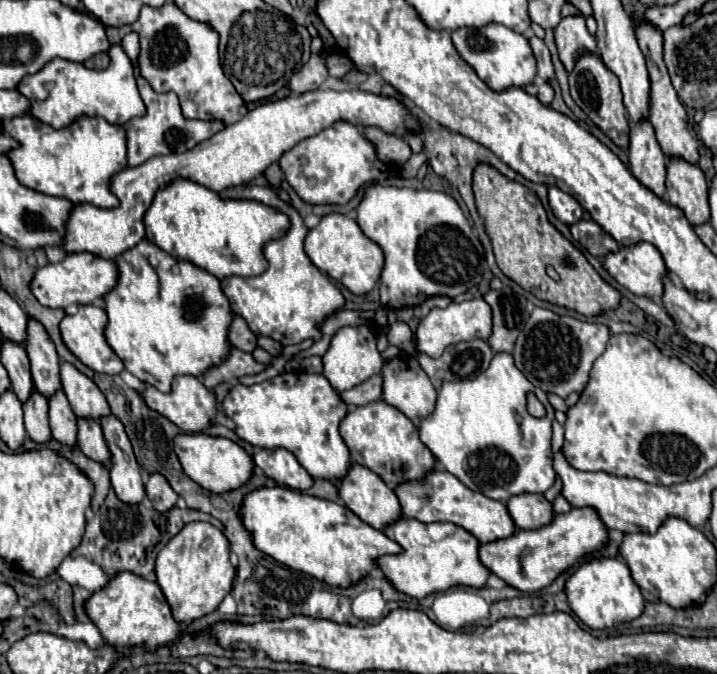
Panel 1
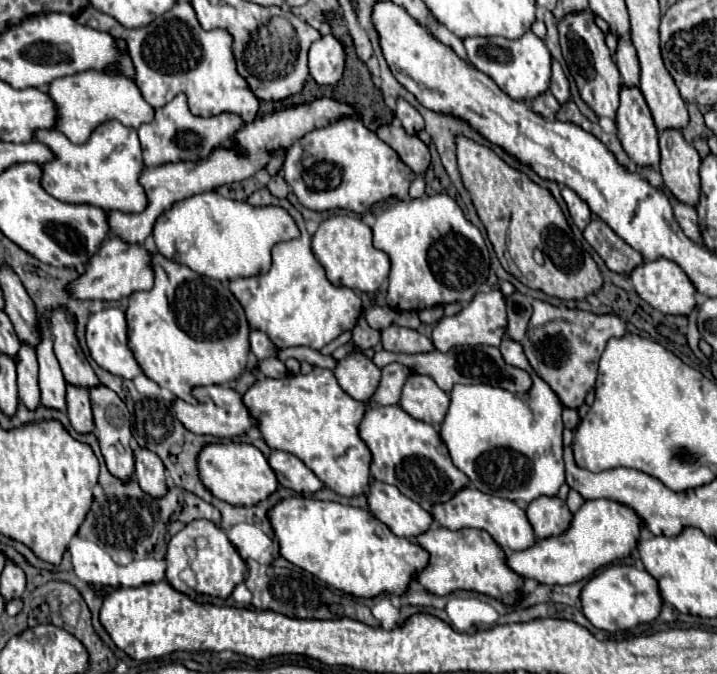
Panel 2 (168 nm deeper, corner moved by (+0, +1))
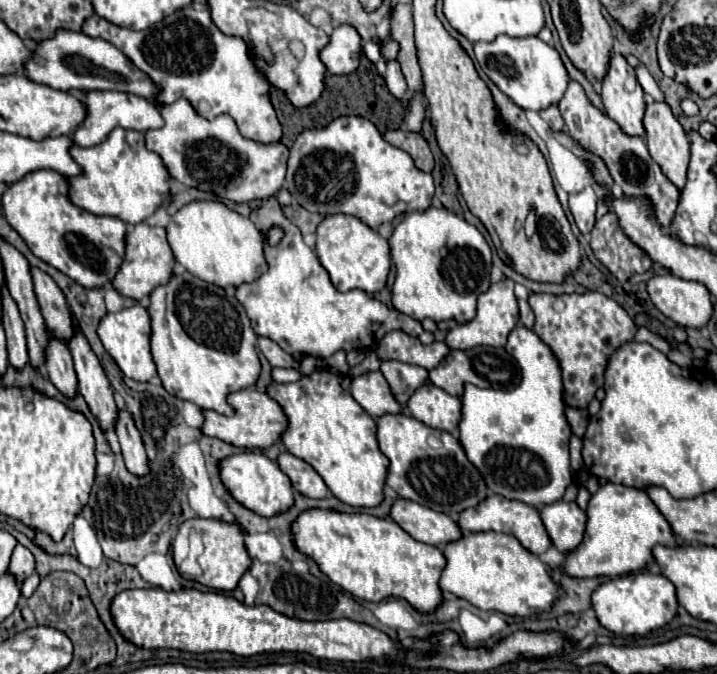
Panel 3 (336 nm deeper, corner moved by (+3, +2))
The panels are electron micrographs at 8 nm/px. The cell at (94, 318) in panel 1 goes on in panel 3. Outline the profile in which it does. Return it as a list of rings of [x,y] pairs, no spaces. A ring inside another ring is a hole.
[[[134,305],[116,313],[106,313],[98,323],[98,337],[106,353],[116,361],[126,377],[134,381],[148,381],[156,375],[156,367],[150,357],[150,317],[144,307]]]

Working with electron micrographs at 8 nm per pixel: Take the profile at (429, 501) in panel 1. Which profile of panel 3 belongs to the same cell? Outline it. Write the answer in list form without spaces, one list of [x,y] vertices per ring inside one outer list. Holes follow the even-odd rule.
[[[490,495],[484,501],[480,501],[480,505],[472,507],[472,509],[464,509],[464,513],[460,513],[460,519],[456,523],[464,533],[466,531],[500,531],[500,533],[512,535],[524,545],[524,549],[528,549],[534,555],[544,553],[552,545],[550,537],[542,525],[542,519],[534,507],[530,507],[522,501],[510,501],[500,495]]]

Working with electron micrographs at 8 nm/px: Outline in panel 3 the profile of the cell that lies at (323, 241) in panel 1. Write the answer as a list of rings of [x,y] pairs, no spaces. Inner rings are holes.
[[[328,215],[318,225],[316,237],[316,255],[338,291],[360,289],[366,293],[376,293],[386,285],[386,277],[390,271],[388,241],[372,231],[366,223],[352,215]]]

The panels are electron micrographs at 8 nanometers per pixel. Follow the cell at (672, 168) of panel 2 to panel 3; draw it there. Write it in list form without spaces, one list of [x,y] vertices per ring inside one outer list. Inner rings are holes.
[[[650,103],[644,115],[646,145],[662,173],[682,191],[686,185],[690,145],[680,121],[666,103]]]

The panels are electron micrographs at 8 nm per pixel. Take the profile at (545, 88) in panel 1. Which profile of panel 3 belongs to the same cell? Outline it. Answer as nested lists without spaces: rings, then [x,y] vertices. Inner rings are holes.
[[[550,105],[548,109],[540,111],[540,117],[552,127],[552,129],[562,129],[564,127],[564,119],[560,117],[560,111],[556,105]]]

